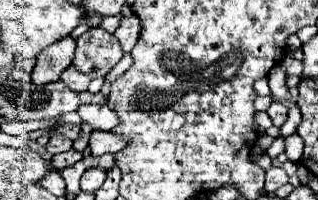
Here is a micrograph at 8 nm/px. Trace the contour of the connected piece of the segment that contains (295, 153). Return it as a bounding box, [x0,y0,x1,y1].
[286,134,302,162]

